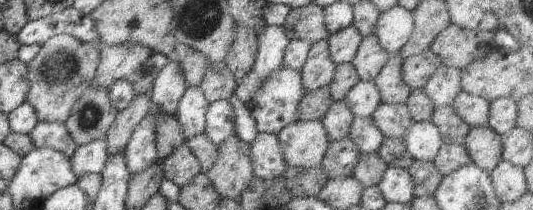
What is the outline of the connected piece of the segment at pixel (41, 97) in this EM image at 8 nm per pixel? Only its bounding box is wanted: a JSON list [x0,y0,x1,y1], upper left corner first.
[26,33,100,124]

